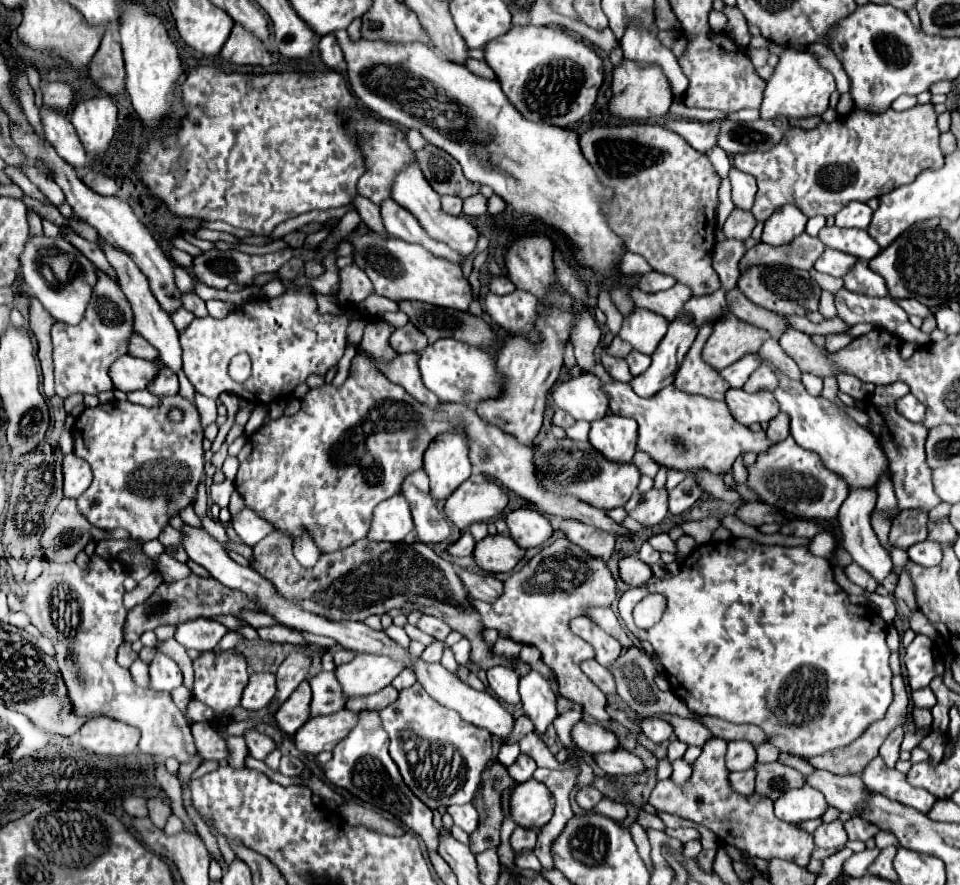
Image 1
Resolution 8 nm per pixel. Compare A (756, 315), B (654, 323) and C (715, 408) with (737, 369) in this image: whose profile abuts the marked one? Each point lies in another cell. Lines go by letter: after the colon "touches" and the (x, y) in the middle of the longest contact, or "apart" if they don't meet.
A: apart
B: apart
C: apart

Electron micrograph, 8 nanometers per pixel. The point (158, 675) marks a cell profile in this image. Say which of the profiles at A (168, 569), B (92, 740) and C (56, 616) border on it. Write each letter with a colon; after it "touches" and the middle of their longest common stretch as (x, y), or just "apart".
A: apart
B: apart
C: touches (160, 690)

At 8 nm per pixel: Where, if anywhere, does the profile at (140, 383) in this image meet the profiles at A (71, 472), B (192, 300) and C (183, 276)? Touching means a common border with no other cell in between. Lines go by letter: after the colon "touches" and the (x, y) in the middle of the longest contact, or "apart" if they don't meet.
A: apart
B: apart
C: apart

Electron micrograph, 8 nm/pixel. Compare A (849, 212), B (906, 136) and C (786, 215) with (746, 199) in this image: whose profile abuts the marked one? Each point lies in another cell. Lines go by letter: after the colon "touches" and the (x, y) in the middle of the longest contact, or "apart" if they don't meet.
A: apart
B: touches (754, 179)
C: apart

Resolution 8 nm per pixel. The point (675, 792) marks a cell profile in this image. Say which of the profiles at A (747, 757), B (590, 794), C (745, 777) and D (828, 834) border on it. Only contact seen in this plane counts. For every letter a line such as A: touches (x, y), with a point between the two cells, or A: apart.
A: touches (724, 759)
B: apart
C: touches (734, 790)
D: touches (813, 841)

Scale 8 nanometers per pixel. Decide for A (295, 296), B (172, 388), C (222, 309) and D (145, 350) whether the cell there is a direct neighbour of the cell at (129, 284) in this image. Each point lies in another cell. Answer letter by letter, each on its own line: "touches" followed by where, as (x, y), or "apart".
A: touches (182, 352)
B: touches (171, 370)
C: apart
D: touches (147, 342)

